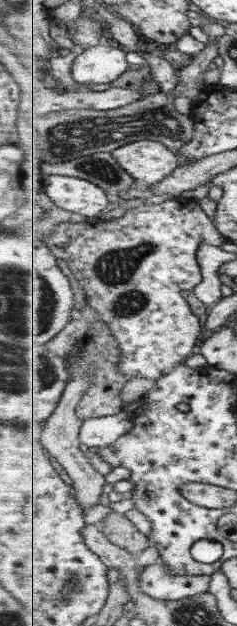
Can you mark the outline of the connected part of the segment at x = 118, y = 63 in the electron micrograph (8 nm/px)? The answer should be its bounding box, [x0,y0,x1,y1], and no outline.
[71,45,133,85]

